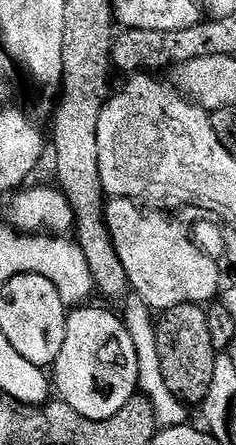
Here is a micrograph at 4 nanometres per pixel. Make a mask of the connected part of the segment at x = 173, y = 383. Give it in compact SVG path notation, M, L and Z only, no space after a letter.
M198 303L177 305L166 311L157 323L156 343L159 344L163 380L166 381L167 388L185 405L199 406L209 392L219 353L214 348L211 332L208 331L206 309Z

